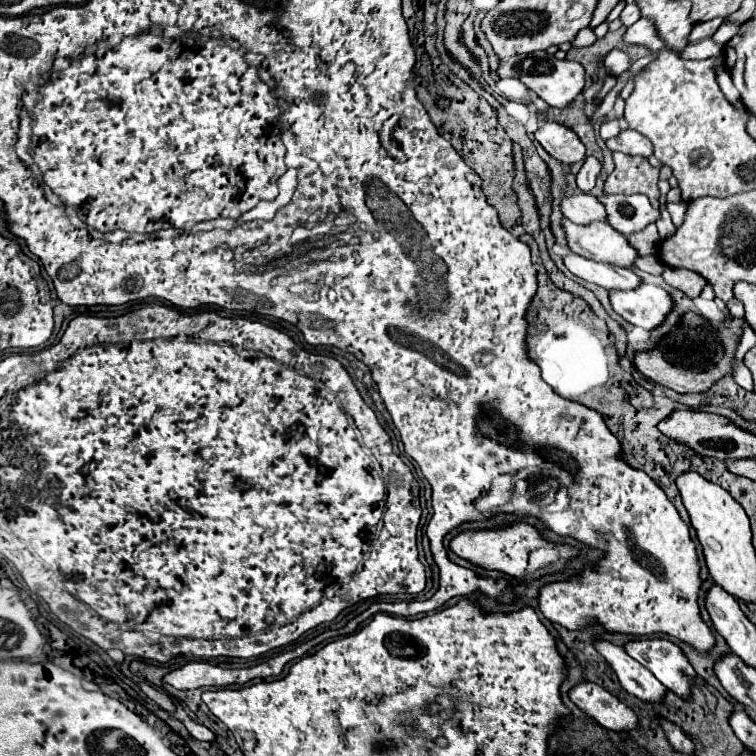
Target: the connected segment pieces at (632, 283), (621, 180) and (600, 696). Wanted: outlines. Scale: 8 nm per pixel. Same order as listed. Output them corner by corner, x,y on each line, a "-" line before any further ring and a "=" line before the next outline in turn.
569,253
567,257
563,257
563,263
575,277
583,281
591,281
609,291
611,289
635,289
639,287
639,281
641,281
631,269
583,259
575,253
=
613,153
613,159
615,171
605,181
605,193
643,193
659,209
659,169
651,167
645,157
=
581,683
569,693
571,701
611,731
633,731
639,727
637,713
595,683

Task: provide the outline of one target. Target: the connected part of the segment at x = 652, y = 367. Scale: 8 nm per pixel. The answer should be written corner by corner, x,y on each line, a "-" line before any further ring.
687,311
677,327
659,339
649,351
635,353
635,367
655,383
669,387
677,393
705,393
725,375
735,369
735,351
743,335
743,321
731,319
719,327
713,327
705,317

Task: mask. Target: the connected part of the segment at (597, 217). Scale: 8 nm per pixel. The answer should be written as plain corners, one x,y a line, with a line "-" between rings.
589,193
579,195
565,195
561,199
561,213
563,217
571,219
573,223
591,223
591,221
603,221
603,205
597,197

